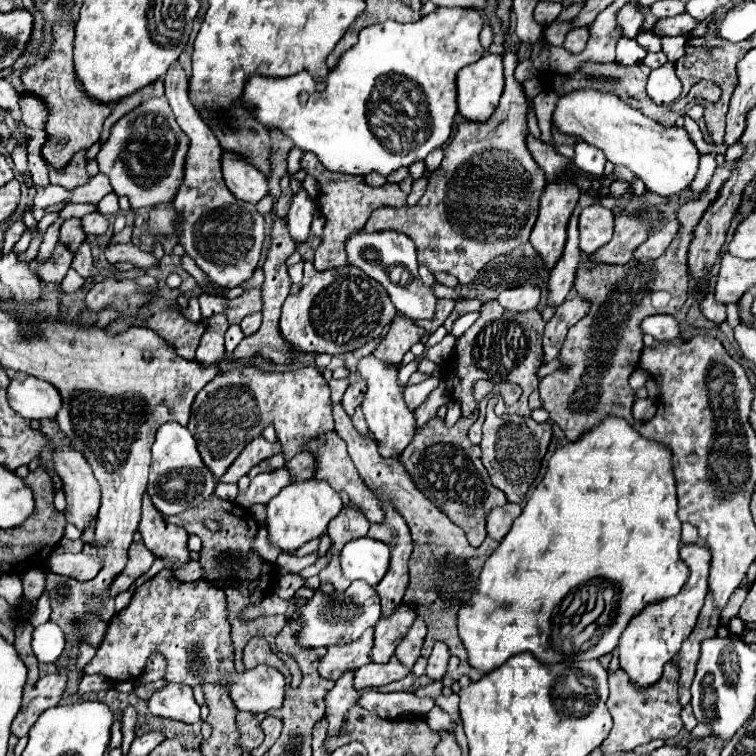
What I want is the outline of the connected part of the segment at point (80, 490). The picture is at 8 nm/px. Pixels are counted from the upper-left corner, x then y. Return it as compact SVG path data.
M56 448L54 462L66 490L66 520L84 532L96 522L102 498L100 484L96 482L84 456L74 448Z

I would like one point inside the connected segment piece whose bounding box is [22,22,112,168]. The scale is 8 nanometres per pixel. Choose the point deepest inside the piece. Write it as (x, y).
(75, 122)

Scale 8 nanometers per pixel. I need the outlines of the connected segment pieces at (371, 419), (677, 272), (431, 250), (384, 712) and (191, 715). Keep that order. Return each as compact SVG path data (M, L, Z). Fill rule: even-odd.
M374 354L360 358L356 364L356 372L360 372L360 376L368 384L368 390L366 390L366 396L362 402L362 412L366 416L372 436L376 438L376 442L380 446L380 454L384 454L384 456L400 454L404 450L404 446L408 446L408 442L412 440L412 434L416 432L414 414L408 410L408 406L404 402L404 386L398 384L398 370L400 370L398 364L388 364L384 360L376 358Z
M734 162L718 166L702 196L680 208L678 220L684 226L684 234L680 234L680 238L676 238L660 258L632 258L622 266L612 266L604 262L594 262L588 254L582 254L580 266L576 270L574 290L582 300L590 302L590 310L568 330L568 336L558 356L564 368L544 376L538 386L542 408L550 414L550 420L562 428L570 442L578 440L582 430L600 424L608 414L616 414L632 422L634 390L630 388L628 378L638 368L644 348L644 332L640 324L652 314L674 314L684 306L690 294L688 246L692 240L692 230L702 218L708 204L718 196L718 190L728 178L732 166ZM656 292L670 294L670 302L664 306L664 312L660 312L662 306L654 306L652 302L652 296Z
M506 44L506 86L498 108L486 122L466 118L458 122L456 136L444 148L444 160L440 168L430 174L428 188L418 204L400 208L382 206L370 214L364 226L366 232L404 232L416 242L418 264L426 266L432 274L448 272L456 276L460 284L472 282L492 258L526 244L538 218L538 202L546 190L546 180L552 182L570 170L578 170L574 160L558 154L554 144L542 142L532 134L526 136L528 144L524 142L524 130L528 130L524 118L526 96L522 84L514 80L516 64L516 54Z
M364 690L360 694L358 704L366 708L368 712L394 720L400 714L418 714L418 712L428 712L436 704L434 698L420 698L412 690L408 692L396 692L396 694L382 694L376 690Z
M164 684L148 700L148 710L152 716L172 718L186 724L200 722L200 706L194 700L192 688L182 684Z

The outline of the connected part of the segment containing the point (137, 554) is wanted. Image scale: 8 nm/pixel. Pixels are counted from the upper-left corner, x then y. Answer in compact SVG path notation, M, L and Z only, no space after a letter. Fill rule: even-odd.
M133 542L128 551L128 566L122 570L120 578L116 578L116 584L112 584L112 600L118 592L128 590L128 586L142 576L156 560L156 556L142 544L142 542Z

